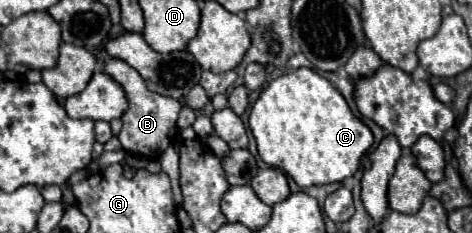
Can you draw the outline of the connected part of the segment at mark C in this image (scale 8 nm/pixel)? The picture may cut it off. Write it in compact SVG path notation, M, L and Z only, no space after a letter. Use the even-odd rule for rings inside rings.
M301 67L297 71L273 79L267 85L267 89L261 91L259 99L251 107L249 127L257 141L259 157L267 165L287 173L299 187L327 185L351 177L359 169L359 161L363 153L373 145L373 135L369 127L351 113L341 93L333 89L325 77L321 77L317 71L307 67Z

